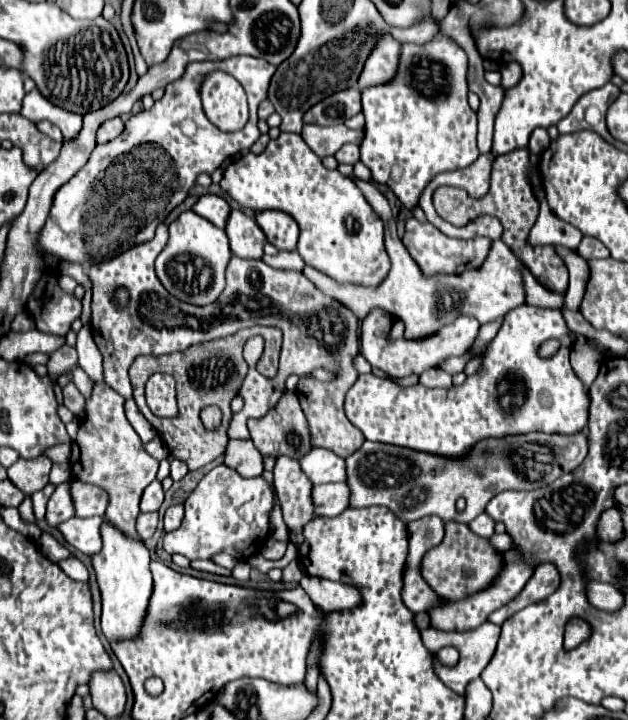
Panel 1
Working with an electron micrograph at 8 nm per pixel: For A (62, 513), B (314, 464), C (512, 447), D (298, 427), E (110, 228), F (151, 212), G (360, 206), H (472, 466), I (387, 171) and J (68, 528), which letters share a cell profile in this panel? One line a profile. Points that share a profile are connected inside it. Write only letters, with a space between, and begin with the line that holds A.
A
B
C H
D
E F
G
I
J

